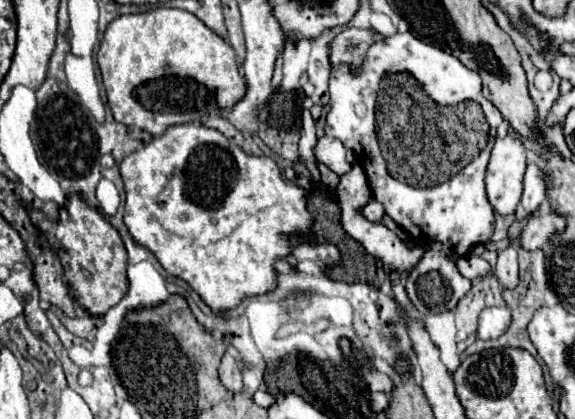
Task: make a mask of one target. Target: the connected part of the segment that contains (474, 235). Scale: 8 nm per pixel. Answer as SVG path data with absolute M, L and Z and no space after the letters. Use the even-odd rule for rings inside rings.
M396 33L388 39L378 39L364 55L362 65L354 71L350 65L340 63L332 69L330 75L330 111L326 117L326 135L336 137L344 143L346 149L352 149L362 165L368 185L376 201L380 201L386 213L410 235L414 243L426 247L426 253L412 269L406 279L406 293L414 307L420 313L442 313L450 311L458 305L458 301L470 291L470 279L462 277L454 265L456 257L464 257L470 249L478 243L490 241L494 233L494 209L484 191L484 173L492 151L492 139L496 137L496 129L502 123L502 113L482 95L482 81L480 75L466 65L462 65L456 57L444 53L438 47L418 41L410 33ZM388 69L408 69L412 77L420 77L424 81L424 89L436 97L436 101L466 101L474 99L484 109L484 115L490 123L490 141L488 149L480 153L472 165L466 165L456 177L438 185L438 187L412 187L398 179L394 179L388 169L386 161L380 153L376 131L374 131L374 107L376 107L376 89L380 87L380 77L388 73ZM430 271L440 273L440 277L448 283L448 287L440 287L438 291L420 291L418 279Z

